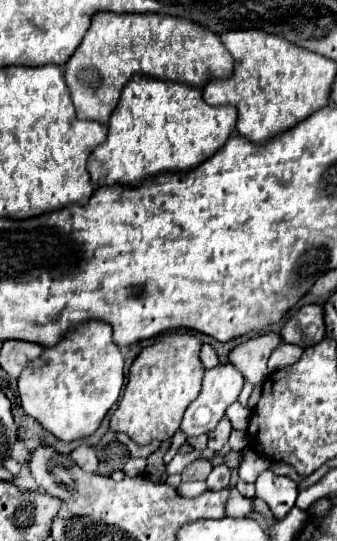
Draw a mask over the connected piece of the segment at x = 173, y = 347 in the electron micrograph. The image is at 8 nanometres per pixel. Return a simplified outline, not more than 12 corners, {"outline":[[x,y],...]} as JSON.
{"outline":[[165,334],[129,368],[111,430],[171,438],[199,396],[201,342]]}

